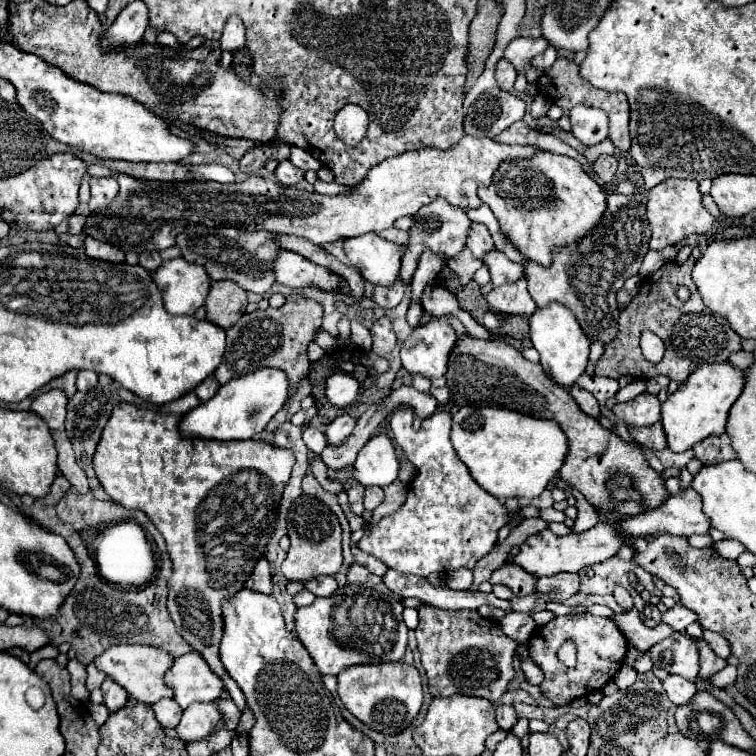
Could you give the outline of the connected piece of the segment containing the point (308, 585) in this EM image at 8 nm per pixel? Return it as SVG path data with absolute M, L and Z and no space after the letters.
M315 577L315 579L305 581L303 585L307 591L311 591L313 595L319 595L319 597L331 597L337 591L335 577Z

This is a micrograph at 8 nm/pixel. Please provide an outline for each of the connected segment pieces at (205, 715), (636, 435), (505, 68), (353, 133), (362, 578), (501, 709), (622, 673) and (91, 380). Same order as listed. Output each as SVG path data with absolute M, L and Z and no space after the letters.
M193 703L185 709L181 723L177 725L177 733L181 739L199 741L205 739L221 719L221 713L215 703Z
M655 423L649 427L629 427L629 435L633 437L633 441L649 449L655 449L655 451L665 449L665 433L661 429L661 423Z
M501 59L501 61L497 63L497 71L495 71L495 79L497 79L499 87L505 89L505 91L513 91L515 77L517 77L515 67L513 67L507 59Z
M345 105L337 113L337 137L345 141L345 145L359 145L369 125L367 119L367 113L359 105Z
M353 563L353 565L349 567L349 571L347 571L347 581L349 581L349 583L365 583L365 581L369 581L369 575L371 575L371 573L369 573L365 567Z
M499 705L497 707L497 725L503 731L509 731L515 723L517 723L517 713L515 713L513 705Z
M623 665L623 667L619 669L619 673L617 673L617 677L615 677L613 681L617 683L619 689L627 689L629 685L635 683L635 679L637 679L637 671L631 669L629 665Z
M83 369L83 371L77 371L77 391L89 391L93 389L93 385L97 385L97 373L95 371L89 371L89 369Z

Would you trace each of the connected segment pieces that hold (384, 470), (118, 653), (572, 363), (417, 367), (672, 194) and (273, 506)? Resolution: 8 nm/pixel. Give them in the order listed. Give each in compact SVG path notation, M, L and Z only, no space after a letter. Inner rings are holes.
M387 433L373 435L365 447L359 451L355 465L353 465L353 477L357 483L369 487L387 487L397 479L399 461L395 455L393 441Z
M119 645L107 649L101 657L97 657L95 665L113 677L121 687L127 689L131 697L137 697L137 701L151 705L153 701L159 701L163 697L173 697L173 689L169 689L163 681L165 671L173 665L173 657L161 649L161 647L149 647L149 645Z
M553 301L545 307L539 307L531 315L529 325L531 325L531 341L533 341L533 347L541 355L543 371L559 385L571 387L575 383L575 379L585 373L585 367L589 361L589 347L591 347L591 341L579 327L575 315L565 305Z
M431 317L431 321L427 321L425 325L419 325L413 329L413 333L407 337L407 341L401 347L401 361L403 367L409 373L421 373L425 377L441 377L447 371L447 363L449 363L449 355L453 351L453 347L457 345L457 333L455 329L449 325L447 317Z
M665 179L649 191L647 219L651 223L651 249L677 245L689 235L705 235L715 225L715 217L703 207L699 183L693 179Z
M117 403L111 411L111 417L101 433L97 451L93 455L93 469L107 491L107 495L127 509L143 511L151 523L165 537L165 545L173 563L173 573L169 577L169 595L167 609L177 627L177 633L209 663L209 667L223 677L225 691L233 703L245 711L245 695L237 683L223 671L219 659L219 641L223 633L221 621L221 601L227 595L237 593L245 587L247 567L263 555L265 545L271 539L273 525L277 519L277 507L289 481L291 469L295 465L295 455L289 449L275 447L265 441L205 441L205 439L185 439L179 431L181 415L159 413L151 409L141 409L131 403ZM235 561L241 561L239 571L233 567Z

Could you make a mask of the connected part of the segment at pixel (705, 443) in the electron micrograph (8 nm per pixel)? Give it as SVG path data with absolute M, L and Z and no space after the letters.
M727 433L709 435L707 439L703 439L701 443L693 447L693 453L703 465L715 465L715 463L735 457L735 451L731 447L731 439L727 437Z

